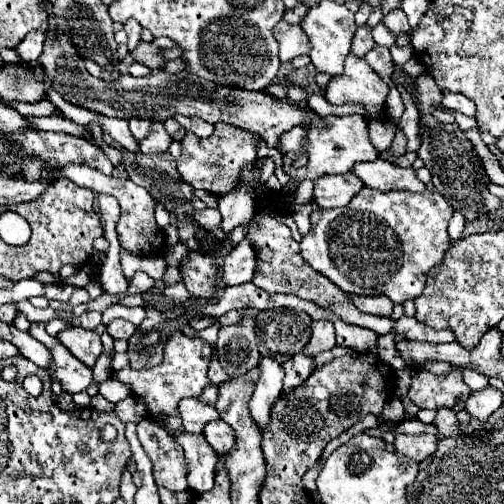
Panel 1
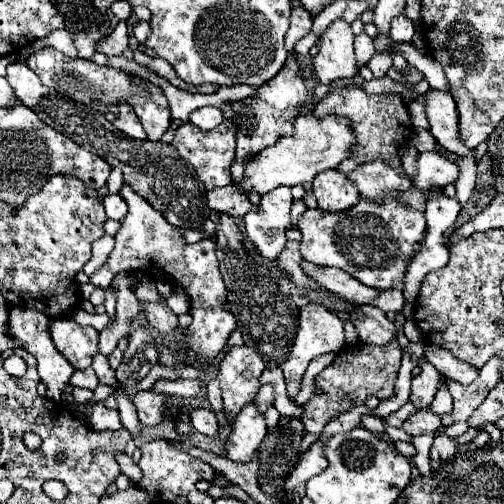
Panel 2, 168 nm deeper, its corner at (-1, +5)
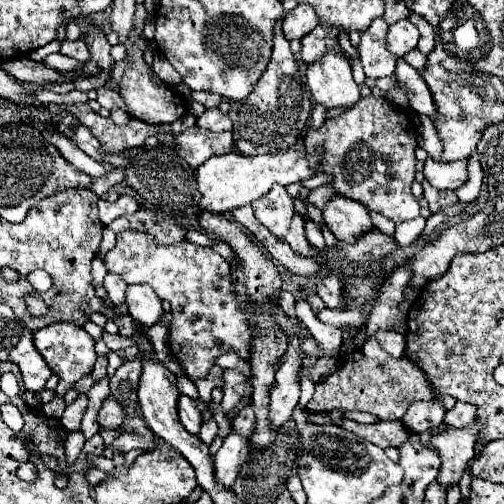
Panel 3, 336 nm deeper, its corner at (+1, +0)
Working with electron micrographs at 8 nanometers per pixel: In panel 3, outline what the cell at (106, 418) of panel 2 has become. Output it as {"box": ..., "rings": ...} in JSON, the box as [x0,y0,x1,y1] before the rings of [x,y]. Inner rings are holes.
{"box":[84,433,104,455],"rings":[[[96,433],[90,441],[86,441],[86,445],[84,445],[84,453],[102,455],[102,451],[104,451],[104,441],[102,441],[102,437]]]}

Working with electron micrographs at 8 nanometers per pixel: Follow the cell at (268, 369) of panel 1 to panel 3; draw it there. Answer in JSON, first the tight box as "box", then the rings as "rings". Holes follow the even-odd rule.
{"box":[214,431,250,489],"rings":[[[232,431],[224,439],[218,453],[214,455],[214,477],[218,485],[222,485],[224,489],[232,487],[242,463],[248,459],[248,453],[250,453],[248,439],[242,439],[240,435]]]}

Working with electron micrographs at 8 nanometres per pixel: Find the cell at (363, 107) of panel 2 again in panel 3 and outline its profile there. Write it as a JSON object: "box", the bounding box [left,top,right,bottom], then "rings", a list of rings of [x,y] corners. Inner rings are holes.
{"box":[304,95,420,223],"rings":[[[374,95],[362,97],[352,109],[344,111],[344,115],[328,119],[318,131],[308,129],[306,137],[304,137],[304,145],[306,145],[306,149],[310,149],[310,153],[314,153],[314,149],[322,147],[322,169],[318,169],[318,173],[332,175],[330,185],[334,187],[334,191],[338,195],[358,201],[368,211],[382,213],[384,217],[388,217],[394,223],[402,223],[402,221],[408,221],[408,219],[414,219],[420,215],[420,205],[410,191],[410,185],[416,175],[414,149],[418,147],[418,131],[410,123],[408,115],[398,107],[394,109],[394,105],[388,99],[374,97]]]}

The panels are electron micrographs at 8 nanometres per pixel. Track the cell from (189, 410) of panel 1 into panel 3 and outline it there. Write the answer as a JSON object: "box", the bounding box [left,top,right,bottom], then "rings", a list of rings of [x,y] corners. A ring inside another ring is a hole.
{"box":[98,397,126,429],"rings":[[[106,397],[100,411],[98,411],[98,425],[104,427],[104,429],[114,429],[114,427],[120,427],[126,419],[126,413],[122,409],[122,405],[118,405],[114,401],[114,397]]]}

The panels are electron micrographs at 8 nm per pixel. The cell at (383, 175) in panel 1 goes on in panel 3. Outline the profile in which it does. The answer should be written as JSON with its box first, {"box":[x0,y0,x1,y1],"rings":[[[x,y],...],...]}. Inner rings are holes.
{"box":[424,159,468,189],"rings":[[[426,159],[424,163],[424,177],[436,189],[458,189],[468,181],[468,159],[452,161],[452,163],[436,163]]]}

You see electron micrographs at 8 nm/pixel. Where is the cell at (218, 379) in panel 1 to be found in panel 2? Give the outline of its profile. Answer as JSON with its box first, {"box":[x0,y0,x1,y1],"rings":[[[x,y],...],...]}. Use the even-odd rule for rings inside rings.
{"box":[206,378,223,412],"rings":[[[210,378],[210,380],[208,380],[208,386],[206,386],[206,390],[208,390],[208,394],[206,394],[206,396],[208,396],[208,402],[210,402],[212,410],[214,410],[214,412],[220,412],[220,410],[223,410],[220,382],[218,382],[216,378]]]}

